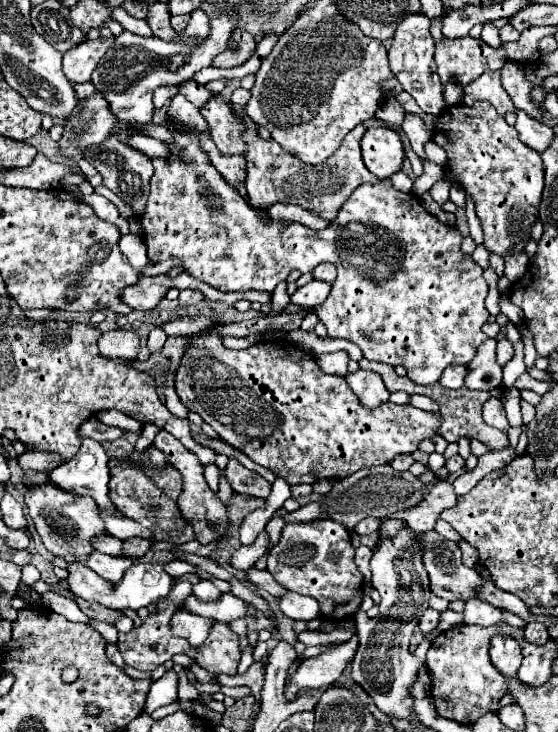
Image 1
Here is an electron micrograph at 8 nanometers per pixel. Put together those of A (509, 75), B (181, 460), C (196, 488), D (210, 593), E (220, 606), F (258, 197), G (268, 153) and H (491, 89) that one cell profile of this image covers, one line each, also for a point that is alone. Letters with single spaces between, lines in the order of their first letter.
A
B C
D
E
F G
H

